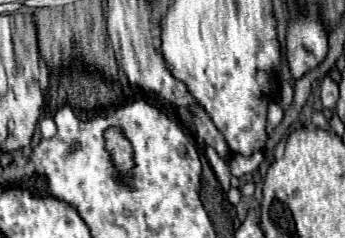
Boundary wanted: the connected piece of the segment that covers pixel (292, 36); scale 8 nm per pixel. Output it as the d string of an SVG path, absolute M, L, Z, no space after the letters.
M306 16L290 22L286 32L286 62L294 80L316 68L328 52L328 34L318 18Z

